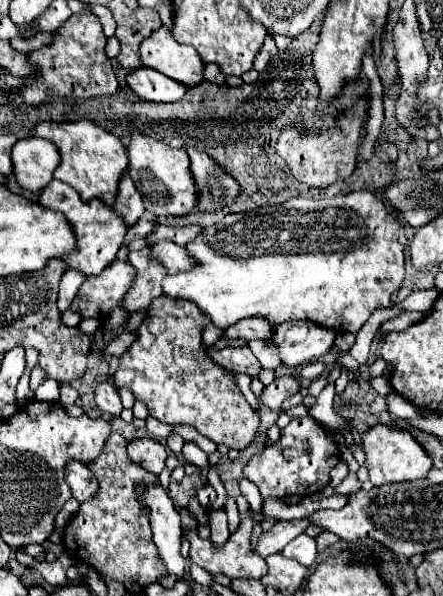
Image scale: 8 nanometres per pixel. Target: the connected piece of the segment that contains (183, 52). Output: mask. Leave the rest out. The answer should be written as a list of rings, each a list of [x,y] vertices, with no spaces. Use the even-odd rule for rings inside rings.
[[[160,25],[140,45],[140,59],[144,67],[160,71],[170,79],[196,87],[204,81],[204,61],[190,45],[180,45],[166,25]]]

